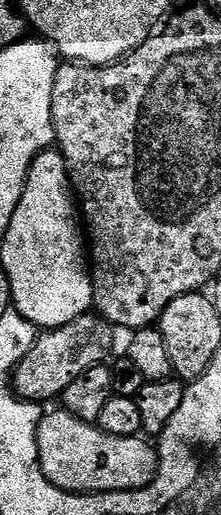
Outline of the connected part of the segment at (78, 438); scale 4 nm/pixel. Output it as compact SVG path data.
M65 410L58 411L48 411L35 429L39 465L53 486L66 492L94 494L137 492L150 489L156 483L159 454L150 439L142 435L117 438L113 434L105 434L95 424L70 416Z

